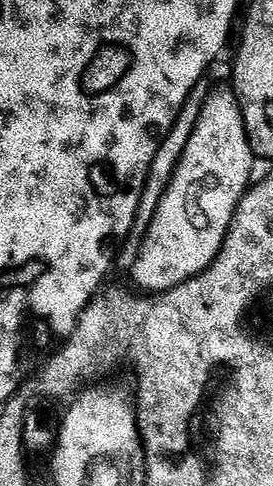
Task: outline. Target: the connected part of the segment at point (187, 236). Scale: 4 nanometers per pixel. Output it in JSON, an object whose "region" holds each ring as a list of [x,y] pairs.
{"region":[[[228,88],[205,97],[201,114],[194,126],[194,133],[190,136],[169,186],[166,187],[165,194],[162,195],[157,210],[154,211],[153,220],[139,243],[138,259],[134,261],[130,270],[139,289],[150,294],[166,292],[198,276],[218,256],[226,240],[226,232],[230,228],[236,206],[252,182],[252,170],[256,163],[241,105],[237,95]]]}

